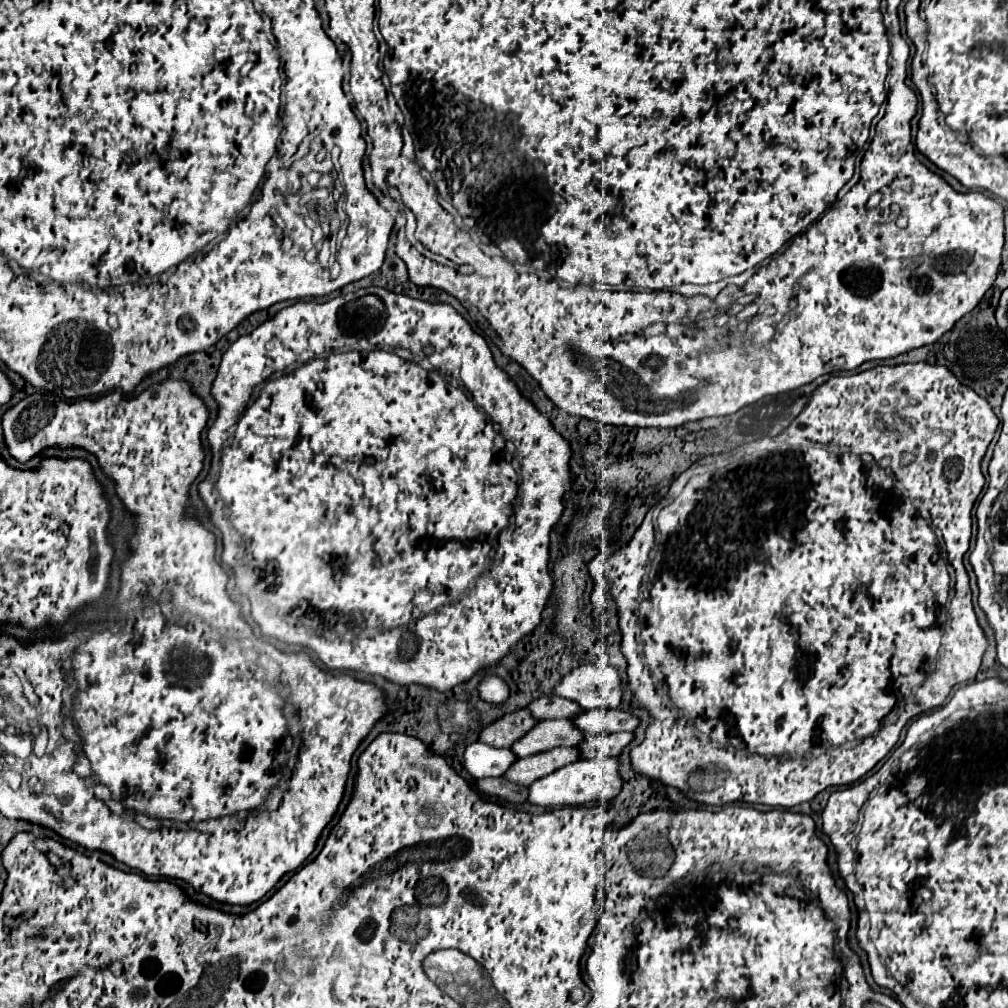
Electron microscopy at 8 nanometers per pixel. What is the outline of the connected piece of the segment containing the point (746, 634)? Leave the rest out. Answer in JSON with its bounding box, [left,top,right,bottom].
[588,362,998,808]

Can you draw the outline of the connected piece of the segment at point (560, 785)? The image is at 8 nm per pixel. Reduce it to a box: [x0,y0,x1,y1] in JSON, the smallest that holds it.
[528,758,622,806]

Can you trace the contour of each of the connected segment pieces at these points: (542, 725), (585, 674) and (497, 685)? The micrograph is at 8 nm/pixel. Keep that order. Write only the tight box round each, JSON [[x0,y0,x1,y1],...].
[[512,720,584,758],[554,664,622,710],[476,676,508,704]]

